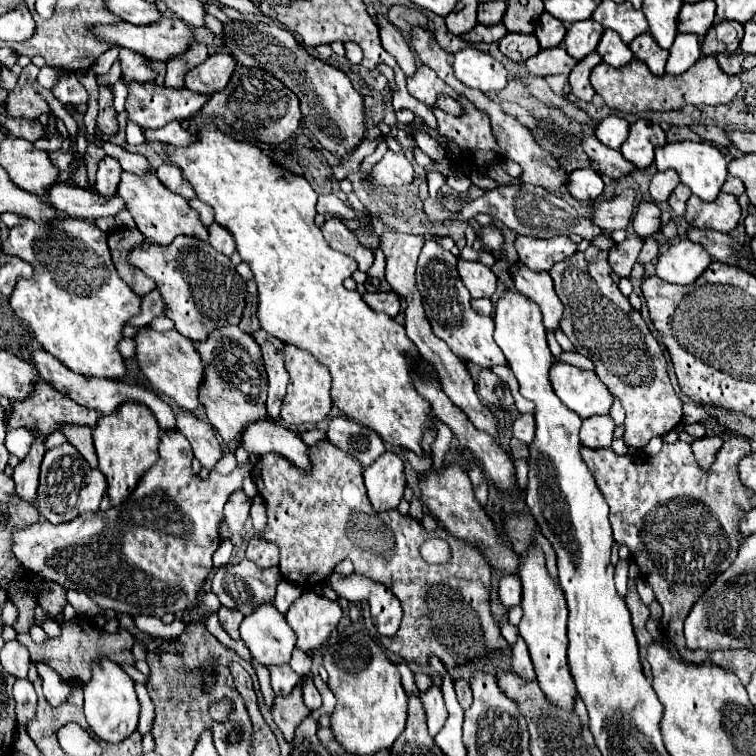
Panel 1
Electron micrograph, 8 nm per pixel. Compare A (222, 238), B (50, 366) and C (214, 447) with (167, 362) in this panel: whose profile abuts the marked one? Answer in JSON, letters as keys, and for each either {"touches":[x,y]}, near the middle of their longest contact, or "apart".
{"A":"apart","B":{"touches":[155,391]},"C":{"touches":[187,410]}}

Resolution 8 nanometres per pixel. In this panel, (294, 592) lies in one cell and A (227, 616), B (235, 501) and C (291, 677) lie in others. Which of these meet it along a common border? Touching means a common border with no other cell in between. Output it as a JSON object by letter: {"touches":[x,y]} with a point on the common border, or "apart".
{"A":"apart","B":"apart","C":"apart"}

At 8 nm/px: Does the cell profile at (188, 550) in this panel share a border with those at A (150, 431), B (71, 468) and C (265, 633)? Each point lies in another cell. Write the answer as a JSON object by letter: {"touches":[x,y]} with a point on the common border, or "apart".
{"A":{"touches":[142,474]},"B":{"touches":[70,520]},"C":"apart"}

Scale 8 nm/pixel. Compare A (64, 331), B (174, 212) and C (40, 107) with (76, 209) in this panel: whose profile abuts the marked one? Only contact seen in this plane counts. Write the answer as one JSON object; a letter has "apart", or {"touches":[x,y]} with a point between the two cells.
{"A":{"touches":[80,217]},"B":{"touches":[123,200]},"C":"apart"}

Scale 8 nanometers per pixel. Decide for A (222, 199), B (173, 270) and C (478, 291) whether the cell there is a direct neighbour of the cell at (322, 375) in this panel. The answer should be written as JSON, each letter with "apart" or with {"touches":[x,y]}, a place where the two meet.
{"A":{"touches":[317,362]},"B":"apart","C":"apart"}

